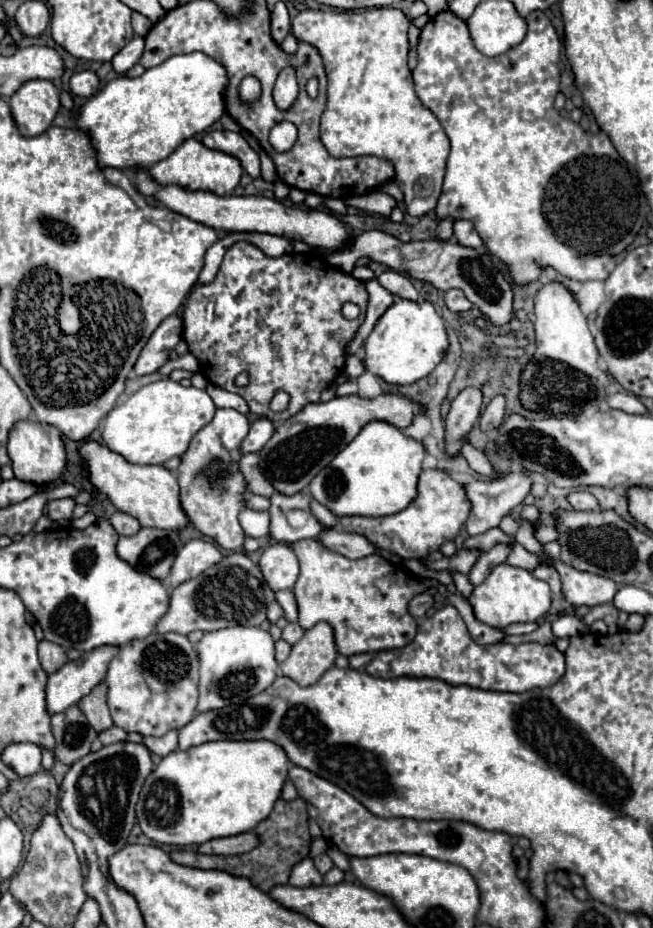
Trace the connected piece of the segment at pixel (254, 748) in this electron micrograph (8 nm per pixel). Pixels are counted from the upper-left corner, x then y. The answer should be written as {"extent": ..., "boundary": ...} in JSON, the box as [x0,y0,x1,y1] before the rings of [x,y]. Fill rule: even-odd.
{"extent":[136,741,290,845],"boundary":[[[210,741],[188,751],[174,751],[166,755],[158,767],[146,777],[140,793],[140,801],[136,807],[138,825],[144,835],[148,835],[156,843],[168,845],[202,845],[210,839],[240,835],[256,829],[260,821],[264,821],[274,803],[278,801],[282,787],[288,779],[290,759],[280,745],[272,741]]]}

